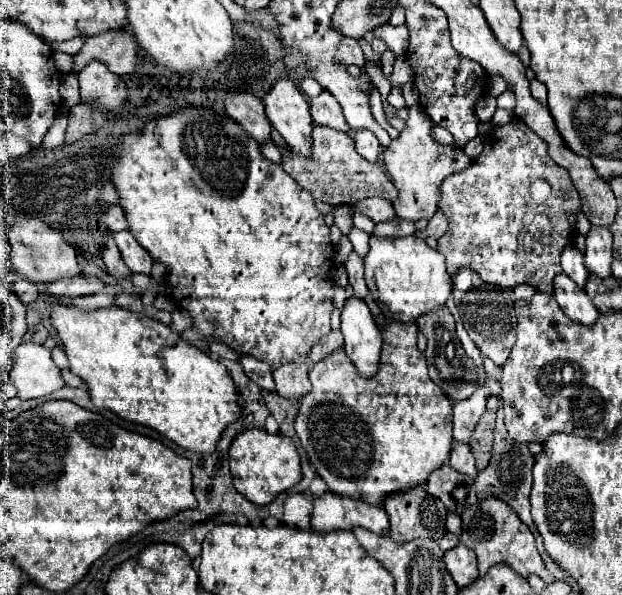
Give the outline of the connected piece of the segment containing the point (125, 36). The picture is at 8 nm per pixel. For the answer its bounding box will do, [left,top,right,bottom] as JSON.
[71,31,137,77]

